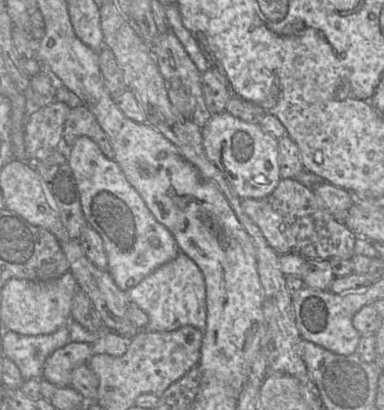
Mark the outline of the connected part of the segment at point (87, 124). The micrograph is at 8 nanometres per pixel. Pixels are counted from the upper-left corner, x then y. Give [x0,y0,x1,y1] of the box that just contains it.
[63,104,114,159]

